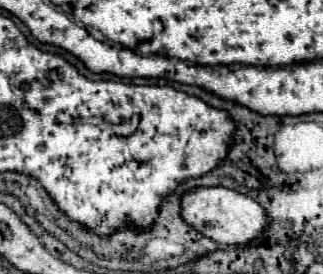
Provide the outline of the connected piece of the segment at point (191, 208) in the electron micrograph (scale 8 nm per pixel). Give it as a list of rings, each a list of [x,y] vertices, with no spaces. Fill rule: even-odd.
[[[213,186],[213,188],[193,188],[181,196],[181,218],[193,226],[197,232],[203,236],[215,240],[221,246],[229,244],[247,244],[255,236],[263,232],[267,226],[267,218],[263,208],[251,200],[249,196],[243,196],[235,190],[223,188],[223,186]]]

